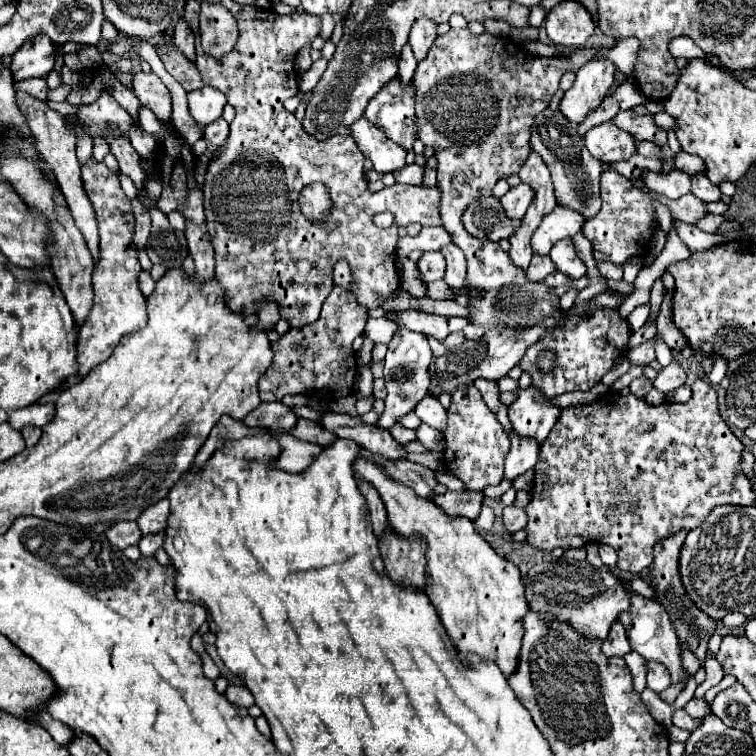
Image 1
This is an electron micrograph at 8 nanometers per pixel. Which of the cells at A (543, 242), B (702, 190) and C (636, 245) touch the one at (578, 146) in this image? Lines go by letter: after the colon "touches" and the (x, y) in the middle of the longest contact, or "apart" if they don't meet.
A: touches (572, 210)
B: apart
C: touches (600, 196)

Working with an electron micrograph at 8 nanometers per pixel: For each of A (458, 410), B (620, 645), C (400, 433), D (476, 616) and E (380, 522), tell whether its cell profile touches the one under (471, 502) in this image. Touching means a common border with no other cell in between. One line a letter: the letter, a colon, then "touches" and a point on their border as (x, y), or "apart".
A: touches (473, 490)
B: apart
C: apart
D: touches (448, 515)
E: apart

